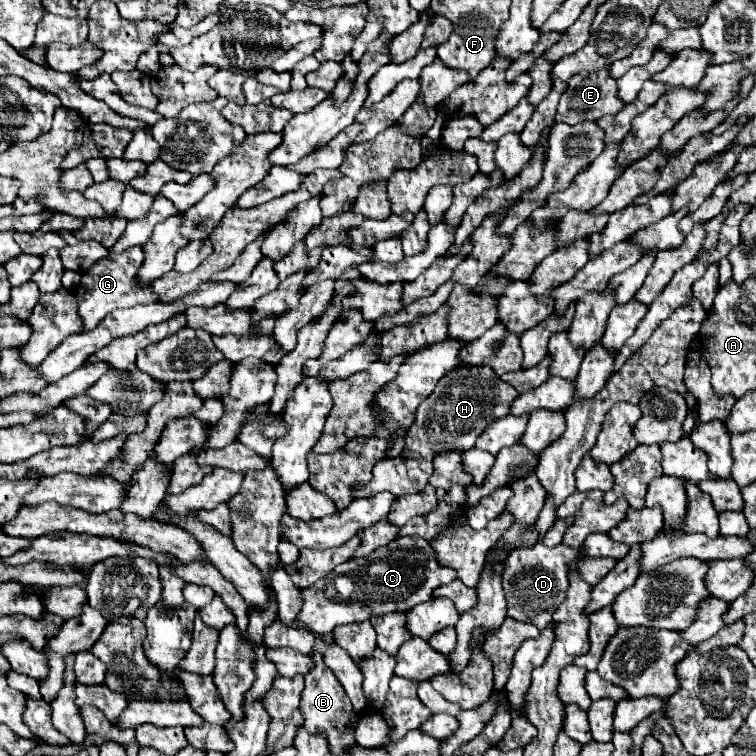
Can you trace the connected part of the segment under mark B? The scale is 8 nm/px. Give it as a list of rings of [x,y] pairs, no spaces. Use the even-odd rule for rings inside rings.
[[[313,650],[311,660],[315,660],[315,668],[311,668],[311,672],[307,672],[305,690],[301,694],[301,714],[305,716],[303,726],[309,732],[325,730],[327,740],[329,740],[329,750],[335,752],[335,754],[341,754],[343,748],[355,744],[353,730],[355,730],[355,724],[357,724],[359,718],[353,714],[351,702],[347,700],[347,694],[343,692],[343,686],[339,684],[339,680],[335,680],[331,670],[323,664],[323,656],[319,656],[319,652]]]

